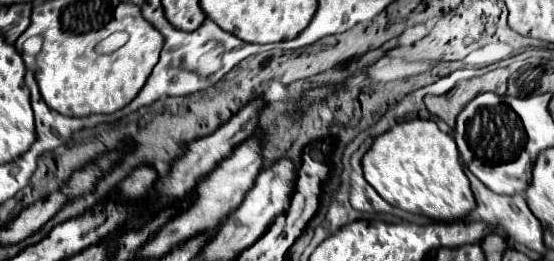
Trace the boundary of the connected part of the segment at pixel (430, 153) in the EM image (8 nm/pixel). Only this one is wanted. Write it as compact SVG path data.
M410 119L378 135L362 157L364 179L394 207L436 221L456 221L474 207L474 195L458 159L456 143L430 119Z

